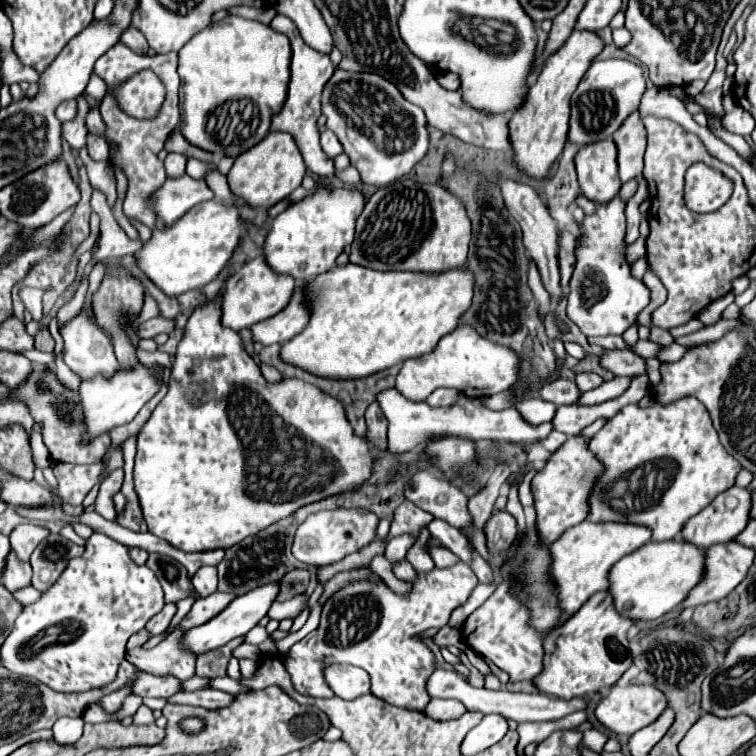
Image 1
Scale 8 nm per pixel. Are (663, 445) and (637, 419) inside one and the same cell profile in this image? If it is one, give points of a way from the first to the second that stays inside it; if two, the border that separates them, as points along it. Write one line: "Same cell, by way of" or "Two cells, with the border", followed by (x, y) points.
Same cell, by way of (662, 449), (654, 444)

